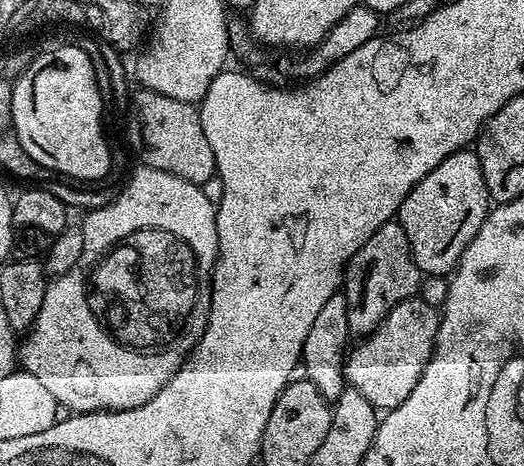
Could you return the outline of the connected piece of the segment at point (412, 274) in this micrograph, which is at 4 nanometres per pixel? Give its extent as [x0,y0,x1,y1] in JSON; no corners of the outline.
[344,220,423,335]

